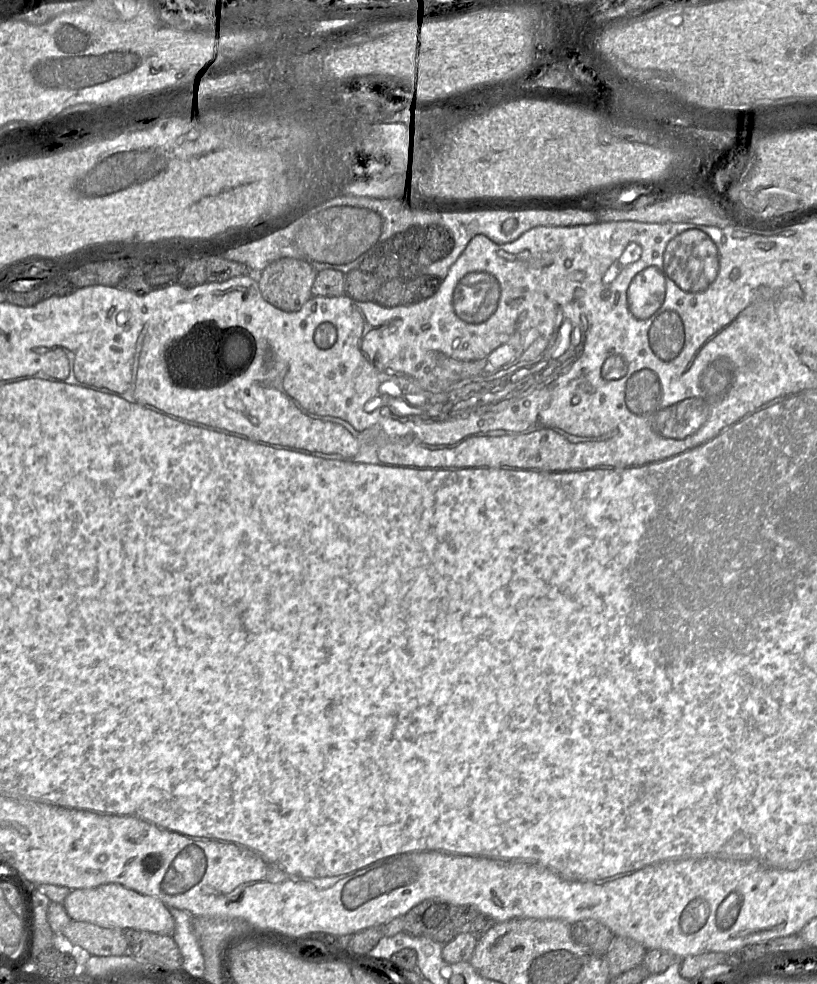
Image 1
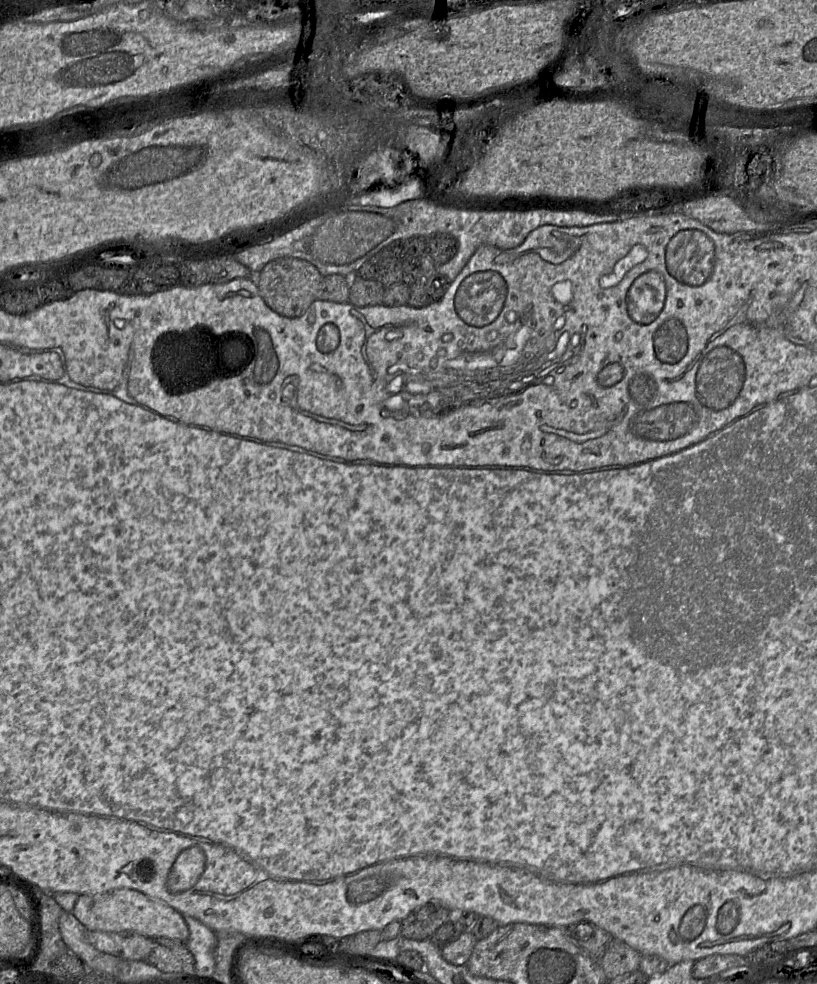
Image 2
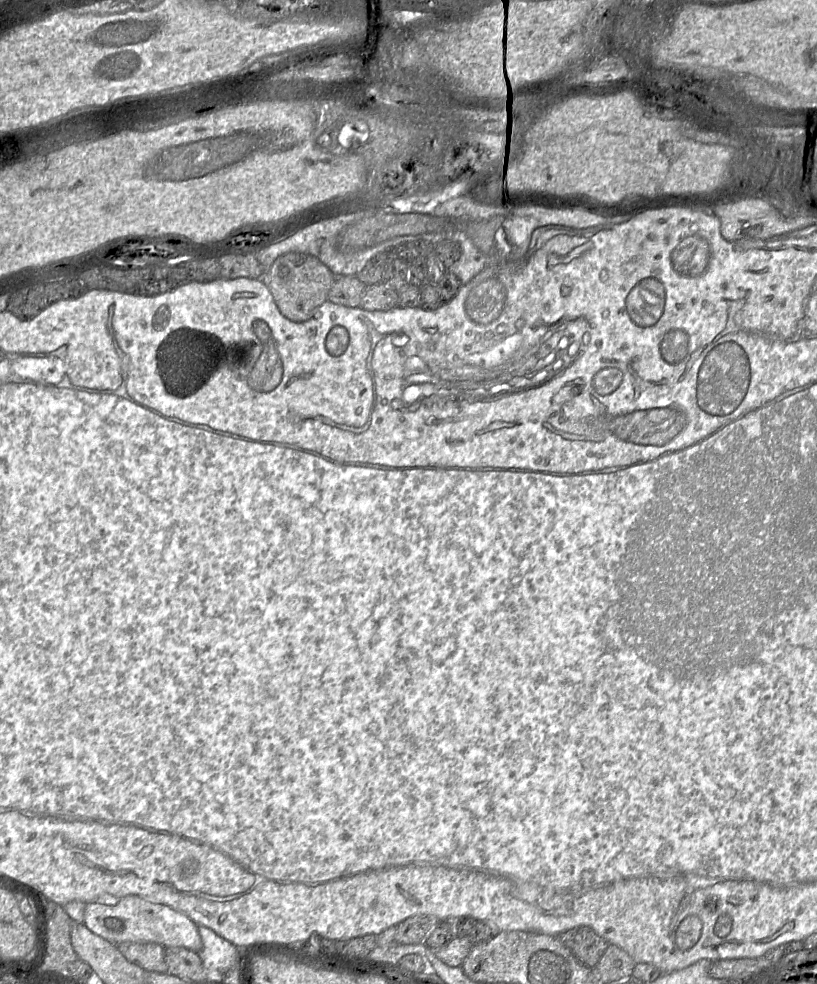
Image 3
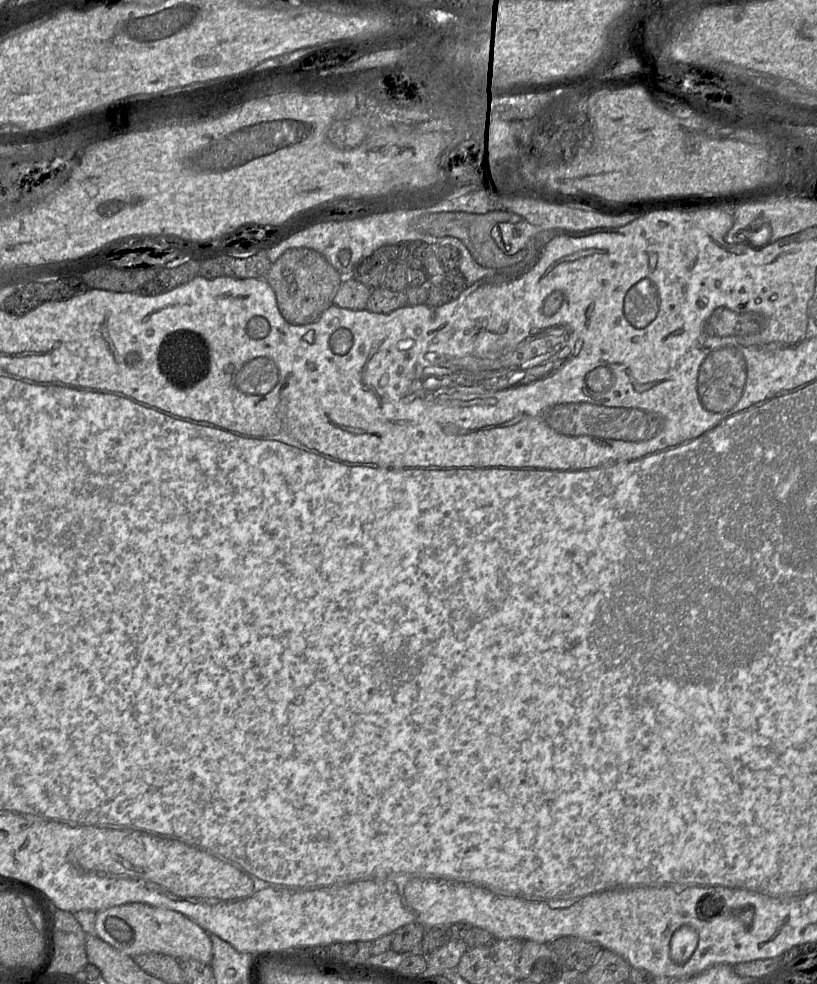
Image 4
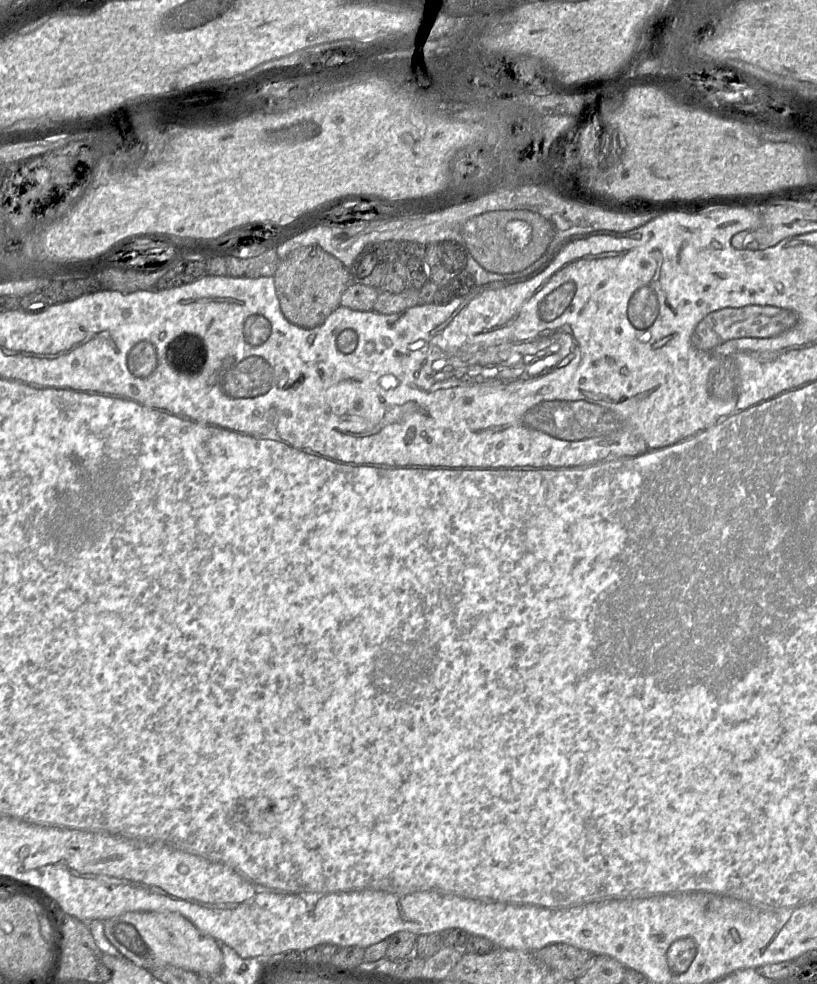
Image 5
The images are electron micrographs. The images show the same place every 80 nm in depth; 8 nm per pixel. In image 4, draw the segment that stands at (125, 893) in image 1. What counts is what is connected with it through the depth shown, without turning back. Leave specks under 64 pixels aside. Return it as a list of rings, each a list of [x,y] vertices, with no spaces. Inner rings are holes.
[[[127,903],[97,912],[96,936],[131,957],[159,953],[177,960],[194,959],[210,965],[213,958],[210,935],[181,913],[144,903]]]

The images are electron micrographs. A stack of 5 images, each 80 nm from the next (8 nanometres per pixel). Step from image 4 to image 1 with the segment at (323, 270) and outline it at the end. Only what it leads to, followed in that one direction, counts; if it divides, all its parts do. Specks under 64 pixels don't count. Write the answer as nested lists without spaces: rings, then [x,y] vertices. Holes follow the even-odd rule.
[[[283,257],[261,272],[258,287],[262,297],[284,312],[294,312],[311,298],[318,271],[309,262]]]

